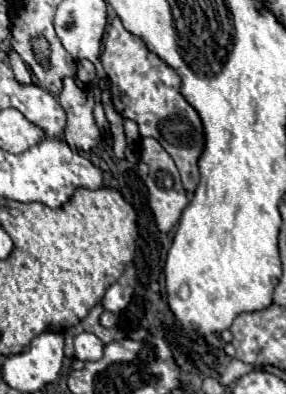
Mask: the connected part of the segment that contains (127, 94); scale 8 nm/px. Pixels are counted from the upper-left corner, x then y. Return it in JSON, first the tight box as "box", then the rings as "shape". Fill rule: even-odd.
{"box":[101,16,203,194],"shape":[[[117,16],[111,20],[101,62],[111,80],[111,100],[115,110],[123,118],[135,120],[141,136],[155,138],[171,154],[179,168],[183,188],[193,194],[199,182],[197,158],[203,150],[203,126],[199,114],[179,92],[181,78],[159,56],[155,56],[139,36],[127,32]]]}

